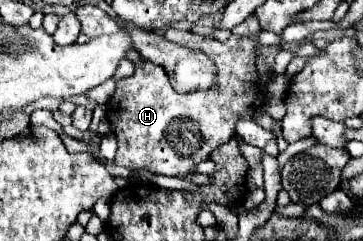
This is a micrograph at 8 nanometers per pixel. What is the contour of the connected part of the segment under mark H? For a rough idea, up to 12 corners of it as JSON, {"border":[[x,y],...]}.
{"border":[[168,28],[208,90],[142,60],[106,116],[116,164],[186,176],[264,106],[280,46]]}

